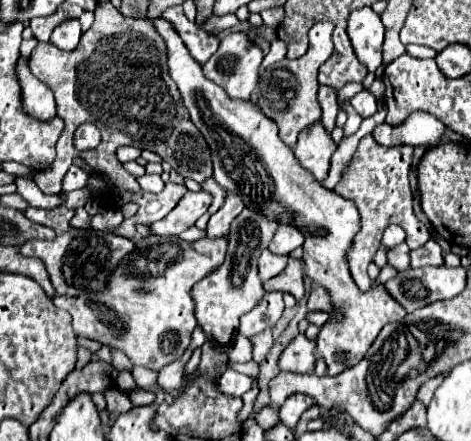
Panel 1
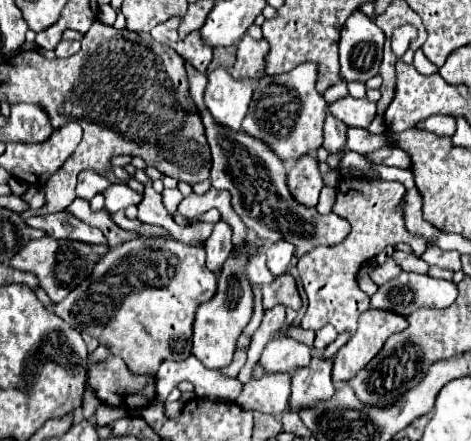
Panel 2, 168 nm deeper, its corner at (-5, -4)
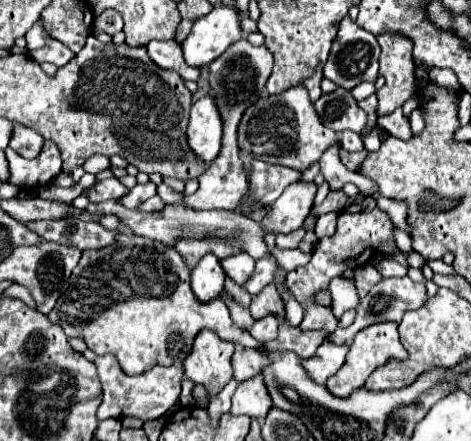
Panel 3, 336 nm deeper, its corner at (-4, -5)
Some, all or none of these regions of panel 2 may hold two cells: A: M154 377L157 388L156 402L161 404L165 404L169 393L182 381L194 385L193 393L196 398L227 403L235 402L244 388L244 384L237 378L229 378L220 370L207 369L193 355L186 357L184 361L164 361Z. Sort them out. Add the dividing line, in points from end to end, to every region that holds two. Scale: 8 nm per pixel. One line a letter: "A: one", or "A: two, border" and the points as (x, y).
A: one

